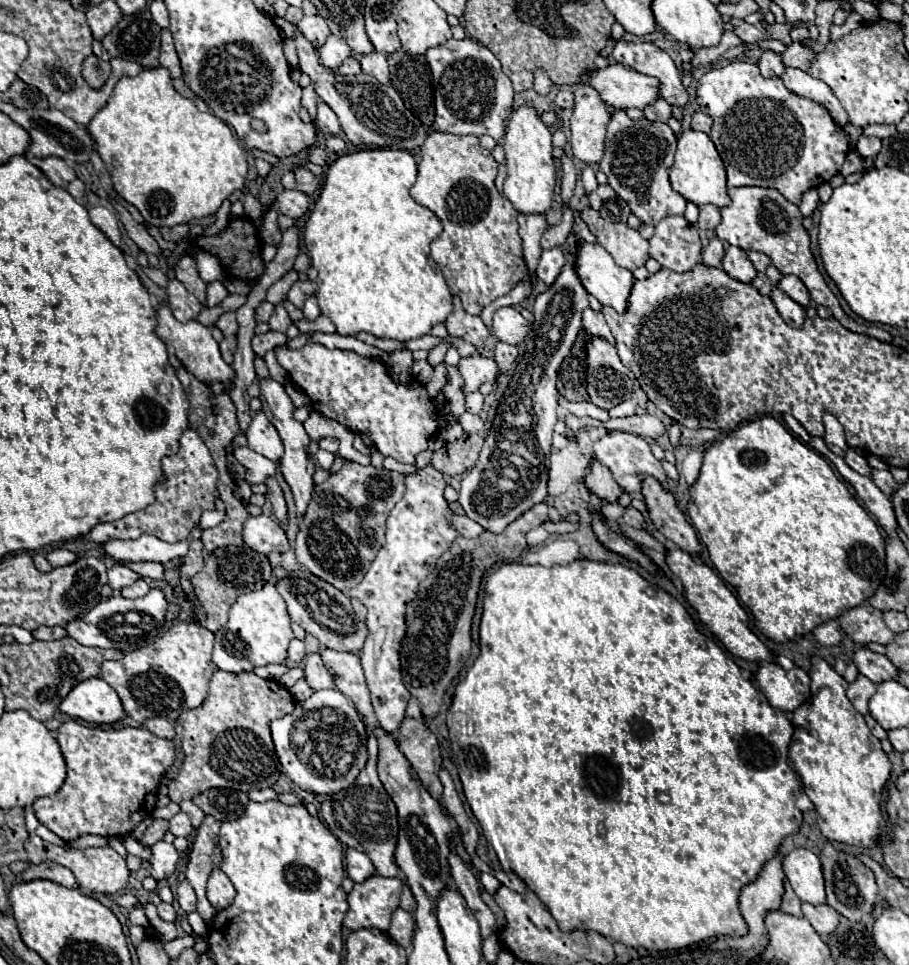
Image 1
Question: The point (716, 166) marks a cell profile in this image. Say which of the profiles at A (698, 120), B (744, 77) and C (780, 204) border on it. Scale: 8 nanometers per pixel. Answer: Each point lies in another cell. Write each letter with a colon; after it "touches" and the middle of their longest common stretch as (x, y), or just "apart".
A: touches (699, 130)
B: touches (720, 157)
C: touches (729, 198)

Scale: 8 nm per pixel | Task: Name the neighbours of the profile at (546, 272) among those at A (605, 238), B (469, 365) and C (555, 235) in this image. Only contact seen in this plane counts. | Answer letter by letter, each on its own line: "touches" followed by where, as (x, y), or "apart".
A: apart
B: apart
C: touches (552, 247)

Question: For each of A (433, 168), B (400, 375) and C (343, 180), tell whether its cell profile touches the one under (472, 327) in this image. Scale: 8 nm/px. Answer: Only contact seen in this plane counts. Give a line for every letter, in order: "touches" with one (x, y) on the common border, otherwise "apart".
A: touches (463, 307)
B: apart
C: touches (452, 309)

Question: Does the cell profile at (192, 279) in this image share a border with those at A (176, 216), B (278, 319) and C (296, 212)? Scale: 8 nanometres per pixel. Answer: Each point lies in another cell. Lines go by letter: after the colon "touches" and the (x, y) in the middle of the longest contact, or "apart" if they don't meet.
A: apart
B: apart
C: apart

